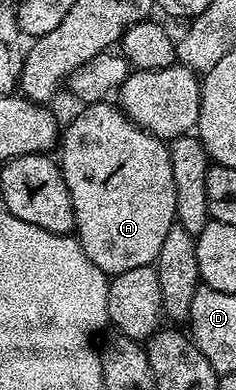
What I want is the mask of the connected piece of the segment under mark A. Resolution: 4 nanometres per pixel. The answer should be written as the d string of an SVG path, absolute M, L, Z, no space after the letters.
M104 100L97 101L93 105L85 105L82 108L82 113L66 129L64 126L59 137L59 150L61 149L59 164L75 211L77 242L83 247L87 259L91 259L91 263L95 263L95 267L99 267L99 271L103 271L106 275L116 275L123 271L131 271L131 267L143 267L144 265L153 265L156 262L159 251L163 248L163 238L167 236L167 231L171 231L171 227L177 220L177 212L175 211L175 179L171 171L171 155L169 154L168 144L155 134L148 133L146 129L140 129L121 112L116 104L109 104L108 100Z

